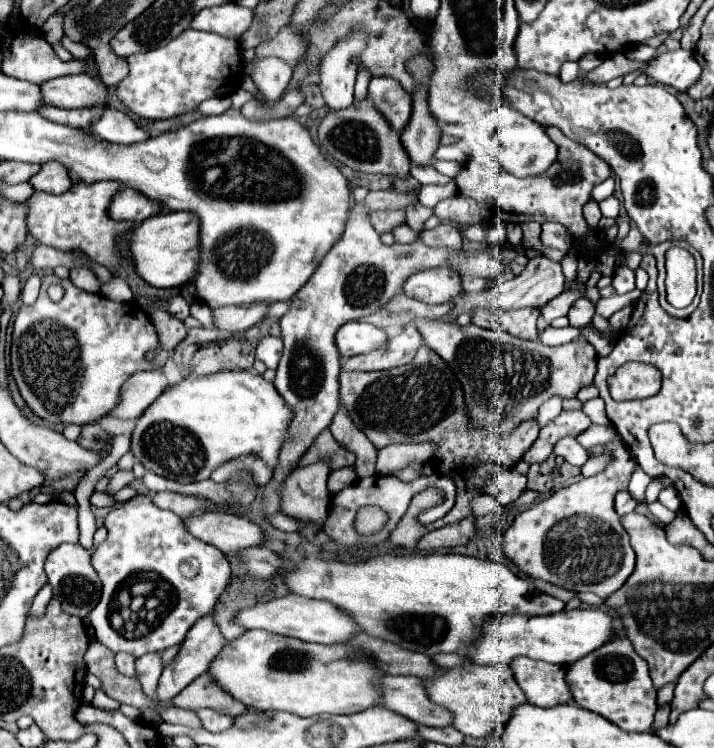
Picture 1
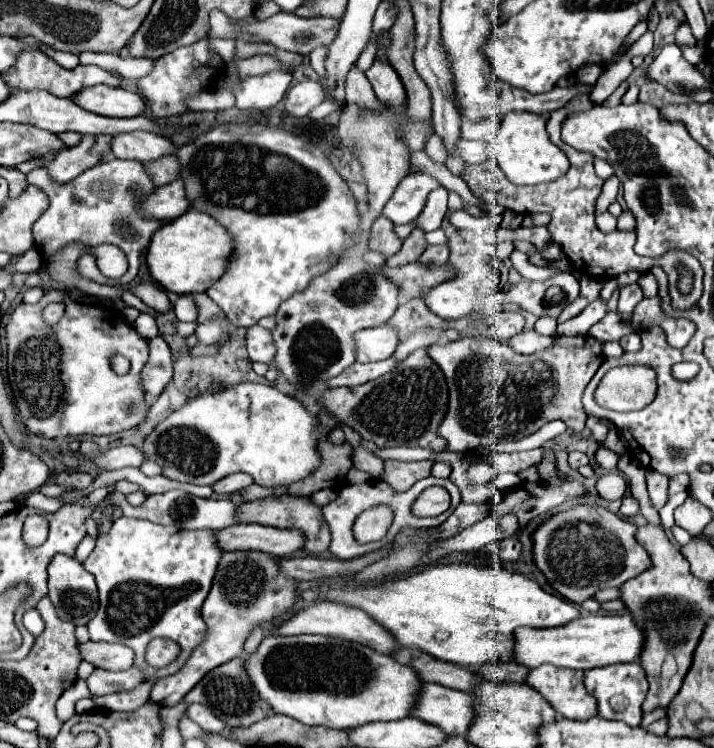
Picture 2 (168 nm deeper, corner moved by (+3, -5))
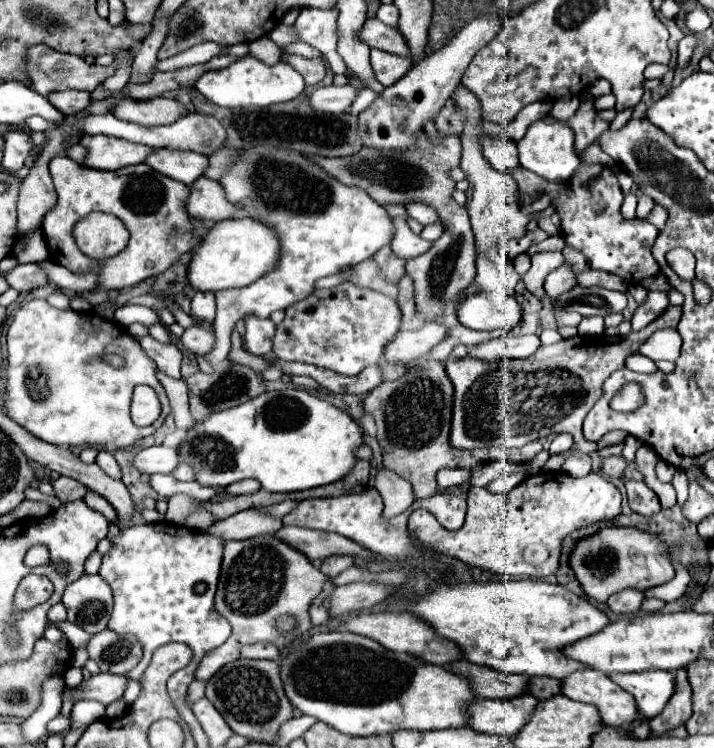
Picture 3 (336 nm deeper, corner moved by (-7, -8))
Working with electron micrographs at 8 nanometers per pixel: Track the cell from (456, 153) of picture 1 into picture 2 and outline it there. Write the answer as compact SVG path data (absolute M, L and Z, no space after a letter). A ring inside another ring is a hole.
M459 140L455 144L455 152L459 158L463 158L467 164L481 164L487 160L487 154L483 150L483 144L479 142L469 142L469 140Z

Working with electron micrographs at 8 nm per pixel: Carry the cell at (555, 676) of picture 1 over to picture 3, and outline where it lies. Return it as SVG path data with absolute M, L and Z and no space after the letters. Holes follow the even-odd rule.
M575 671L561 681L561 691L573 701L599 707L603 721L611 727L631 725L639 719L635 699L601 671Z

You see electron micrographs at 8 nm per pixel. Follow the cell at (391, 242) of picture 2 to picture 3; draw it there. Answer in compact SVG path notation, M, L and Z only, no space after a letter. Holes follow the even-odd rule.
M383 247L375 253L375 263L379 265L381 275L389 281L389 283L399 283L399 279L405 275L405 261L395 257L391 247Z

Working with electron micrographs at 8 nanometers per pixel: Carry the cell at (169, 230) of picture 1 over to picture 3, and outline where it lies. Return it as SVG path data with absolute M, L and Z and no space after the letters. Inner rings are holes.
M227 219L213 225L189 263L189 283L197 291L221 291L247 287L271 273L279 263L279 237L257 219Z

